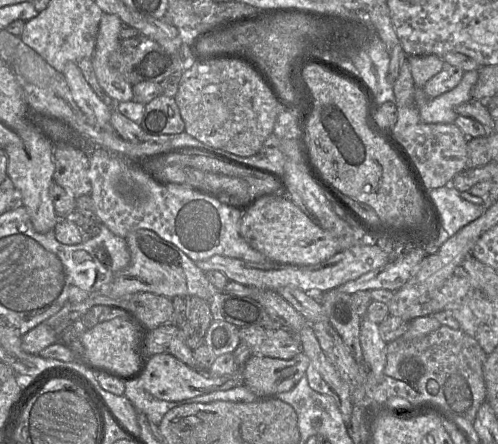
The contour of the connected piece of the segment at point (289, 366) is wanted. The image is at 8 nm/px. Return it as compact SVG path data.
M301 351L291 359L252 355L243 365L243 384L259 398L291 390L305 375L308 358Z

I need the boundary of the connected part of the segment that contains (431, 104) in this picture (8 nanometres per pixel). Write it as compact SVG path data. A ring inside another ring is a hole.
M478 70L467 71L454 89L435 98L427 97L423 89L416 88L414 100L421 121L426 124L454 123L458 117L456 107L472 99L471 90L478 77Z

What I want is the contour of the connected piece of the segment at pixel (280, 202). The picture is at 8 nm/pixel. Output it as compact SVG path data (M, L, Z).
M288 196L263 198L244 210L240 219L239 232L242 238L267 260L284 264L318 264L335 255L336 241L310 217L308 217Z

